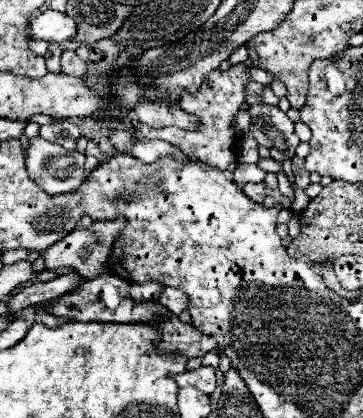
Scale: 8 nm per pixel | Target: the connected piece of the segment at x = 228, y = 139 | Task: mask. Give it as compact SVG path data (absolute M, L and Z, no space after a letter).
M246 63L232 65L228 71L216 69L216 71L206 75L206 79L202 81L202 85L196 93L184 91L180 95L181 108L186 113L192 113L192 115L198 117L198 121L200 121L198 129L194 129L194 131L184 131L184 129L176 129L176 127L152 129L152 127L146 127L146 125L138 125L138 131L146 139L168 141L170 145L178 147L188 157L196 157L204 163L212 163L218 169L226 171L230 167L230 163L234 163L236 157L238 157L238 153L236 153L236 131L232 127L234 127L236 113L240 111L240 107L246 99L246 85L248 83L250 83L250 73L248 73Z

